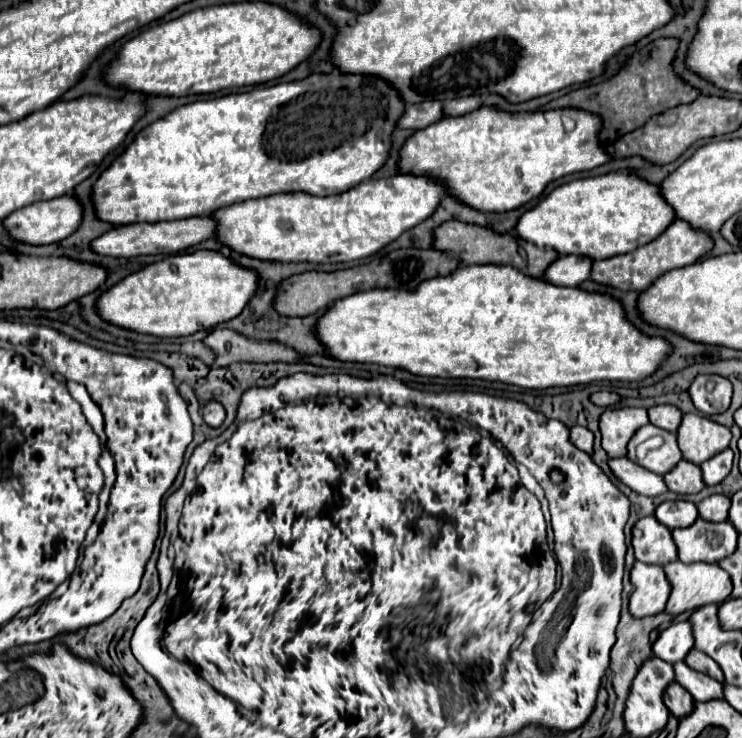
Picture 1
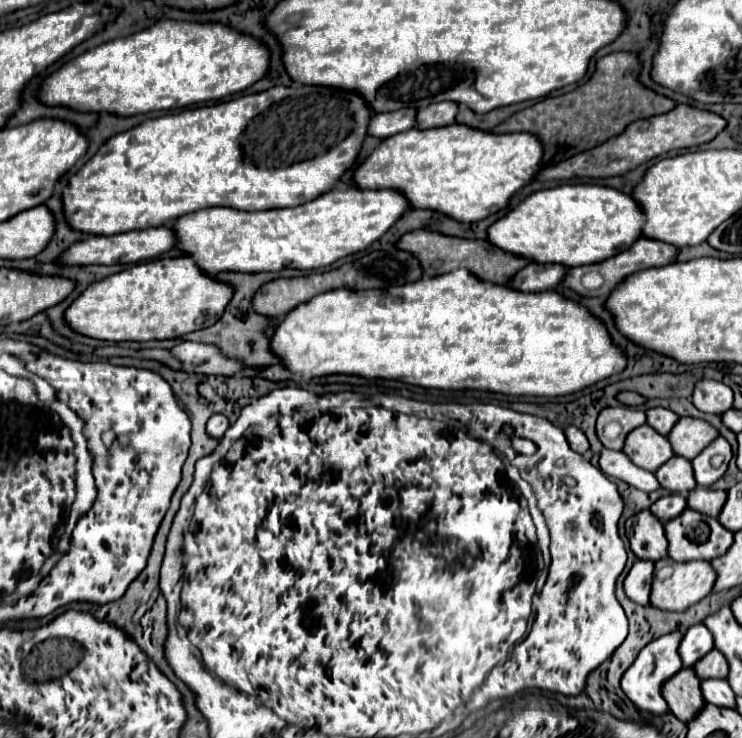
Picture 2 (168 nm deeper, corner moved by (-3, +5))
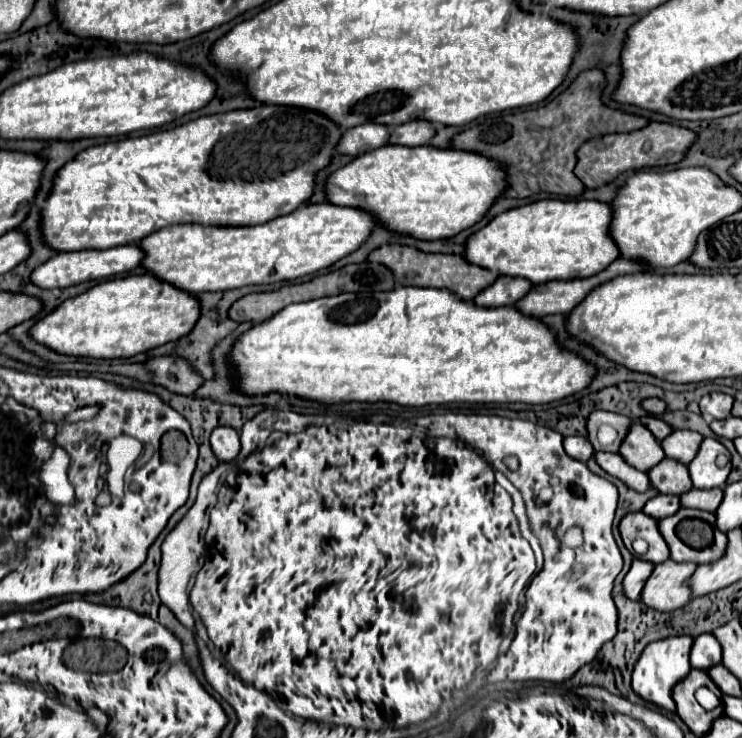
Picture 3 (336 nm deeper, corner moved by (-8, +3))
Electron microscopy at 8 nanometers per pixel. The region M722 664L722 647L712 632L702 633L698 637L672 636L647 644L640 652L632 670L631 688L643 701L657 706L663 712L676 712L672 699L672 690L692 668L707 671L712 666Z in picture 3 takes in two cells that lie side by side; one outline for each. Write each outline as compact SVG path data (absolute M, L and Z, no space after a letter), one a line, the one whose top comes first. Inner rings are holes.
M712 632L702 633L692 641L690 650L691 668L707 671L722 664L722 647Z
M672 636L647 644L640 652L632 670L631 688L647 705L653 703L663 712L676 712L672 690L691 672L690 650L693 640L690 636Z

